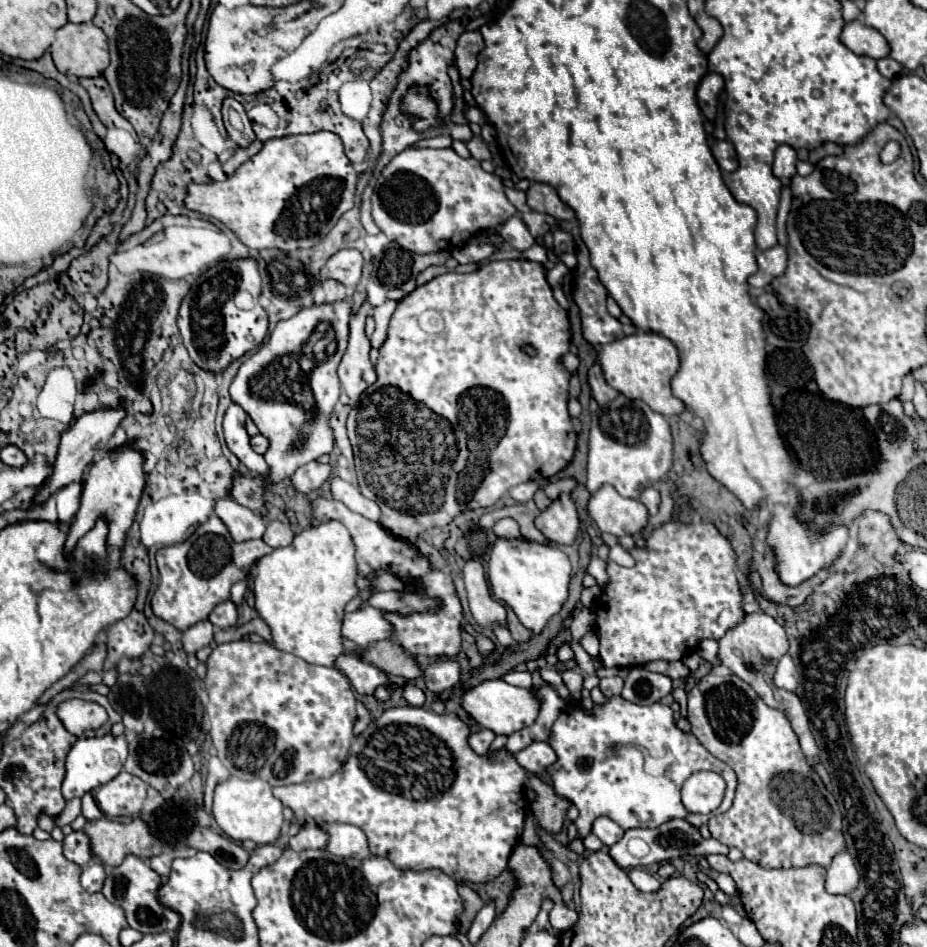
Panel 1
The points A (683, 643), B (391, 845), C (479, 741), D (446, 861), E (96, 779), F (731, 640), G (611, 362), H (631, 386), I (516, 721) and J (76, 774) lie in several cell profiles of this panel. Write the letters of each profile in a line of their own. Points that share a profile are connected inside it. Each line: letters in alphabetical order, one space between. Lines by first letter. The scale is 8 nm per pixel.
A
B D
C
E J
F
G H
I

